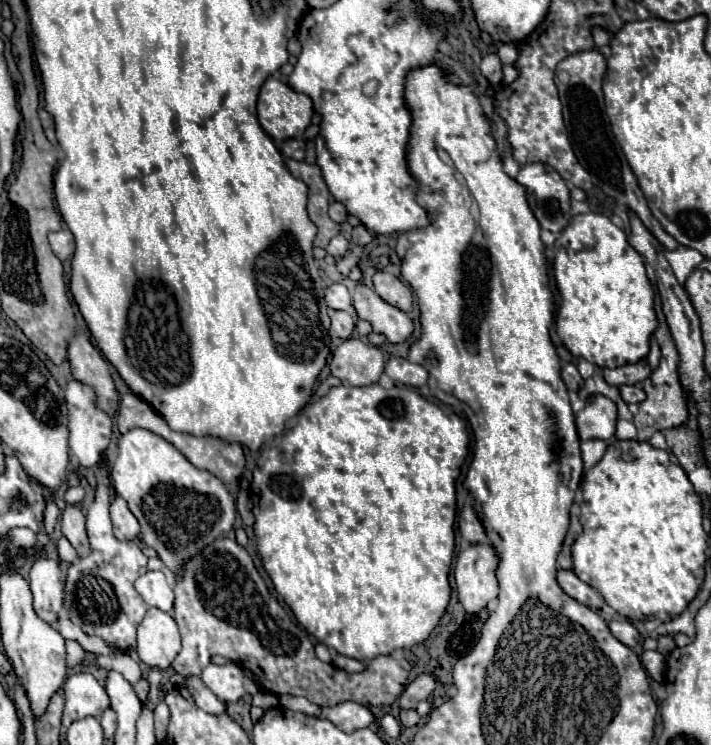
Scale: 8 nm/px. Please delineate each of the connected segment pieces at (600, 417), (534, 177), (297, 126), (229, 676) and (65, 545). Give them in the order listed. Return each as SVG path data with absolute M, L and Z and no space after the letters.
M593 394L587 400L587 406L575 414L575 422L581 440L611 440L615 434L617 408L609 398Z
M533 162L521 166L515 180L525 188L527 204L535 214L539 226L559 234L571 218L569 188L559 172L549 164Z
M267 78L257 100L257 118L273 140L301 138L313 116L309 96L297 94L285 82Z
M233 662L223 664L223 666L209 664L203 670L201 680L223 702L237 702L245 694L257 694L259 692L259 686L253 680L253 676Z
M65 536L59 538L59 542L57 542L57 550L59 550L59 558L61 558L63 562L73 564L73 562L77 560L77 552L75 552L75 548L69 544L69 540L67 540Z

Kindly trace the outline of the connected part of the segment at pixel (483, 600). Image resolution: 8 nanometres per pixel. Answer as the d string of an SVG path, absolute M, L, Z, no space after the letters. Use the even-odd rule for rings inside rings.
M471 544L457 556L455 562L455 584L459 602L467 612L481 612L499 594L495 570L499 556L491 544Z

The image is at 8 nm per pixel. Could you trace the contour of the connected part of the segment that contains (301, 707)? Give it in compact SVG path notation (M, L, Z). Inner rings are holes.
M281 696L281 706L287 708L287 710L295 710L295 712L303 712L303 714L309 714L309 716L319 716L321 714L321 708L313 702L309 702L307 698L301 698L301 696Z

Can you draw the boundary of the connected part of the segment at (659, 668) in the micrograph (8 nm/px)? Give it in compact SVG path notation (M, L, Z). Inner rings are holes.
M643 652L641 662L645 666L645 670L649 672L649 676L657 682L663 682L663 674L665 674L665 658L659 652Z

